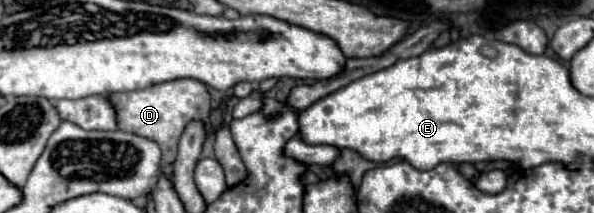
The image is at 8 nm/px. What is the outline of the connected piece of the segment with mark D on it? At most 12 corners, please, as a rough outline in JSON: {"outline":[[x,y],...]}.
{"outline":[[194,78],[110,94],[116,124],[176,158],[188,120],[210,130],[208,86]]}

